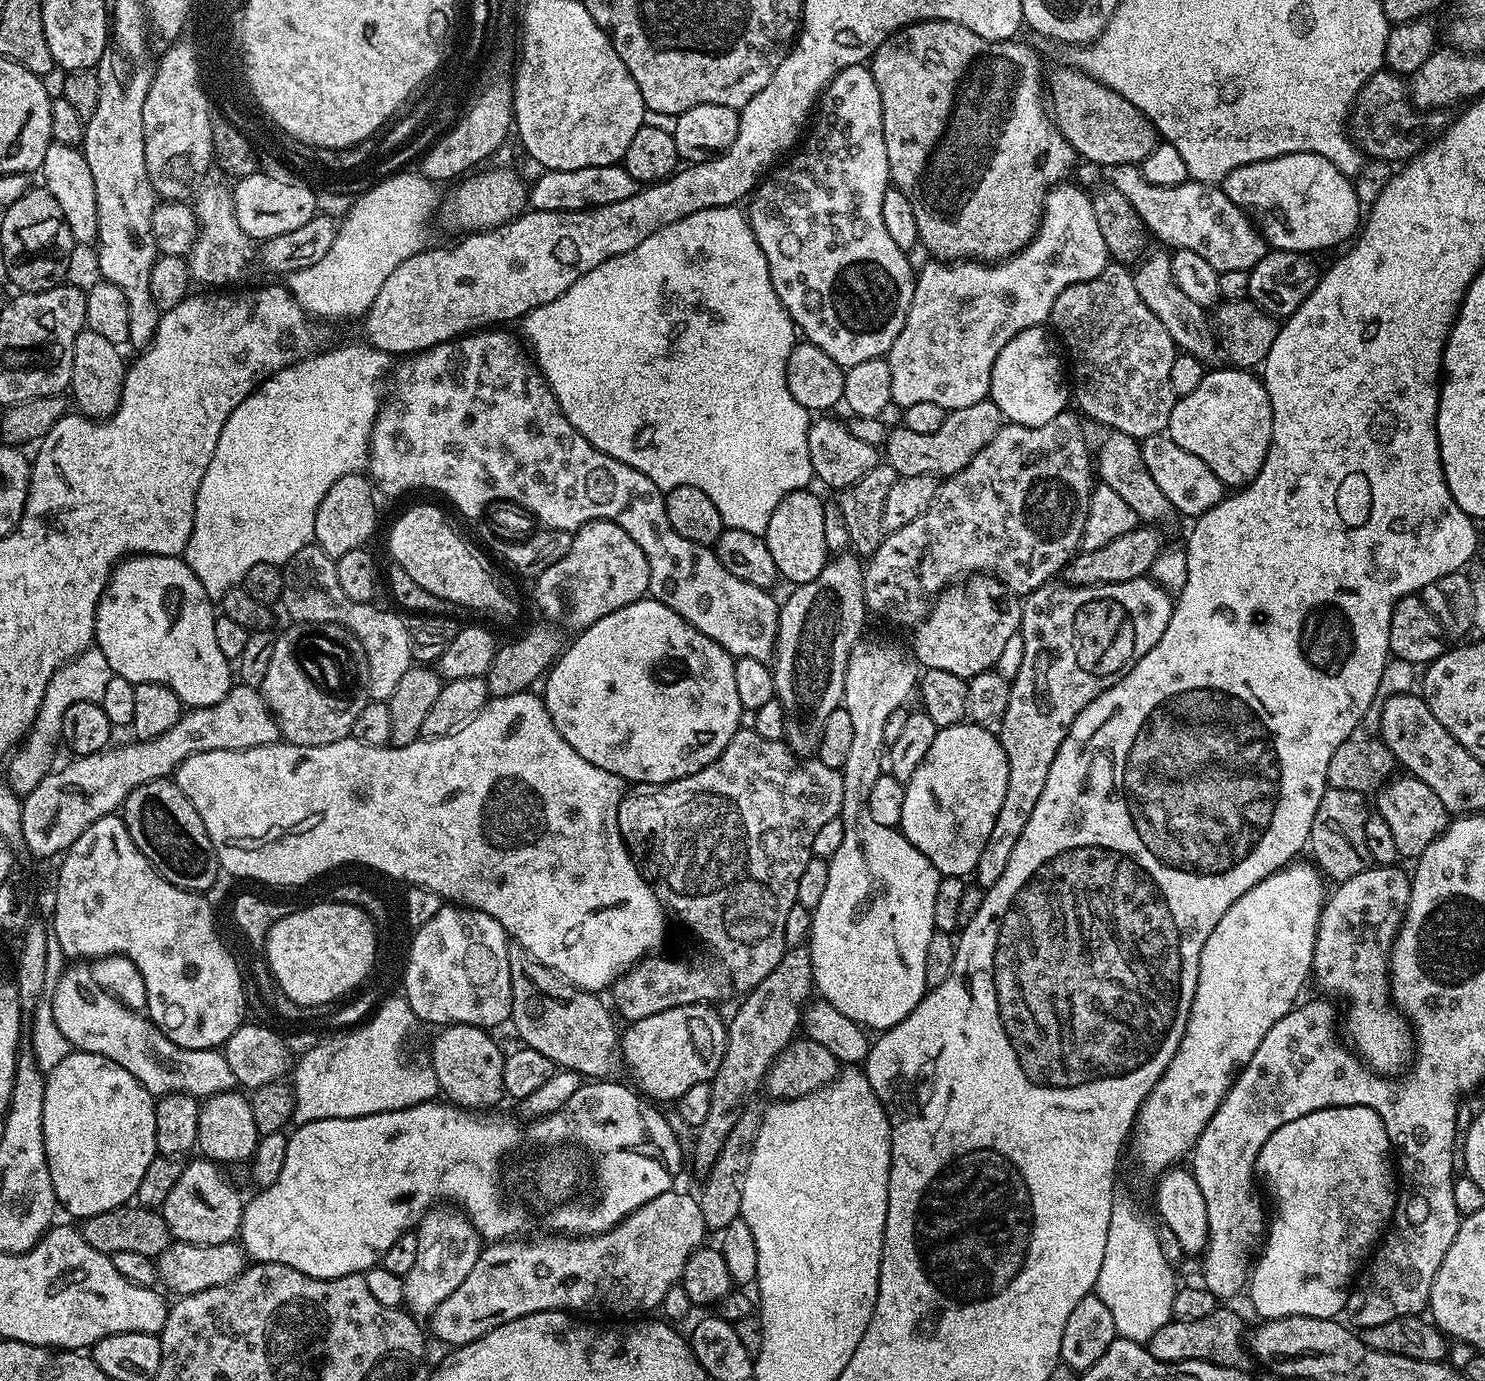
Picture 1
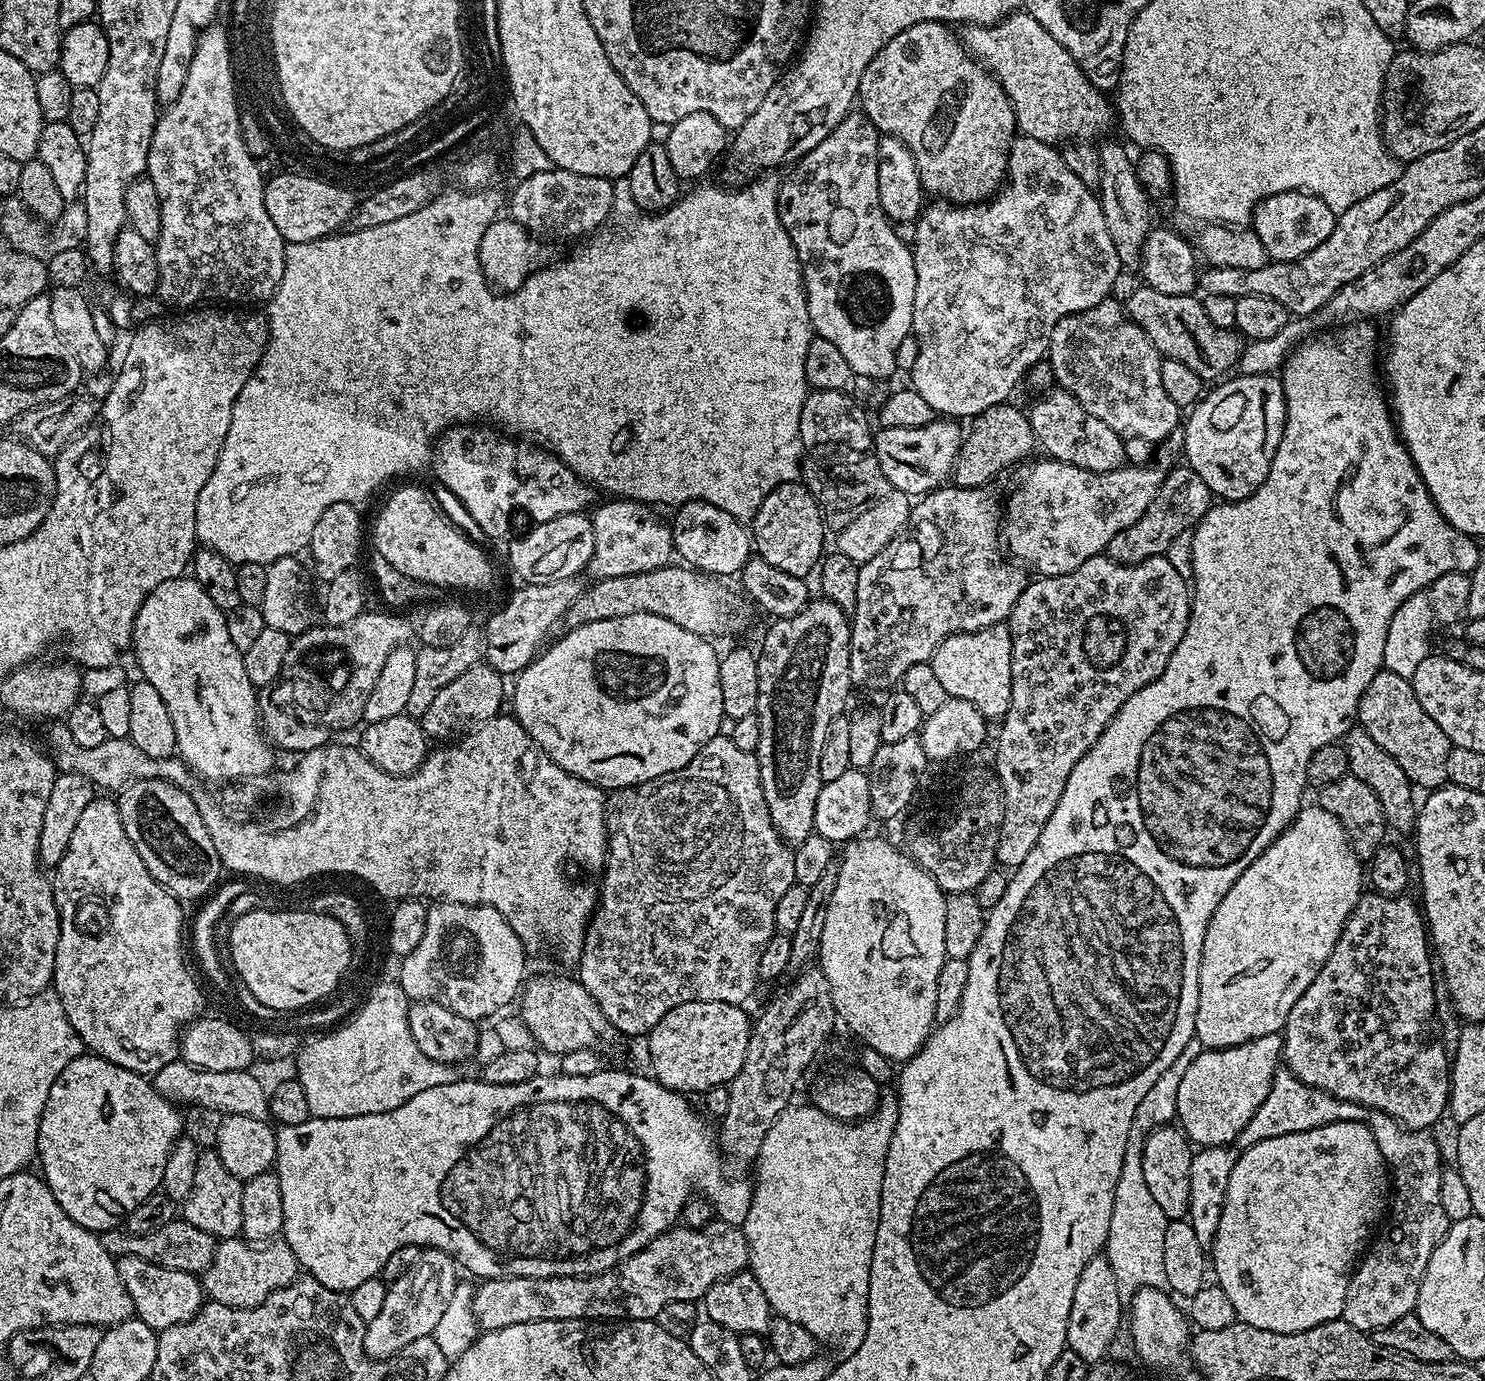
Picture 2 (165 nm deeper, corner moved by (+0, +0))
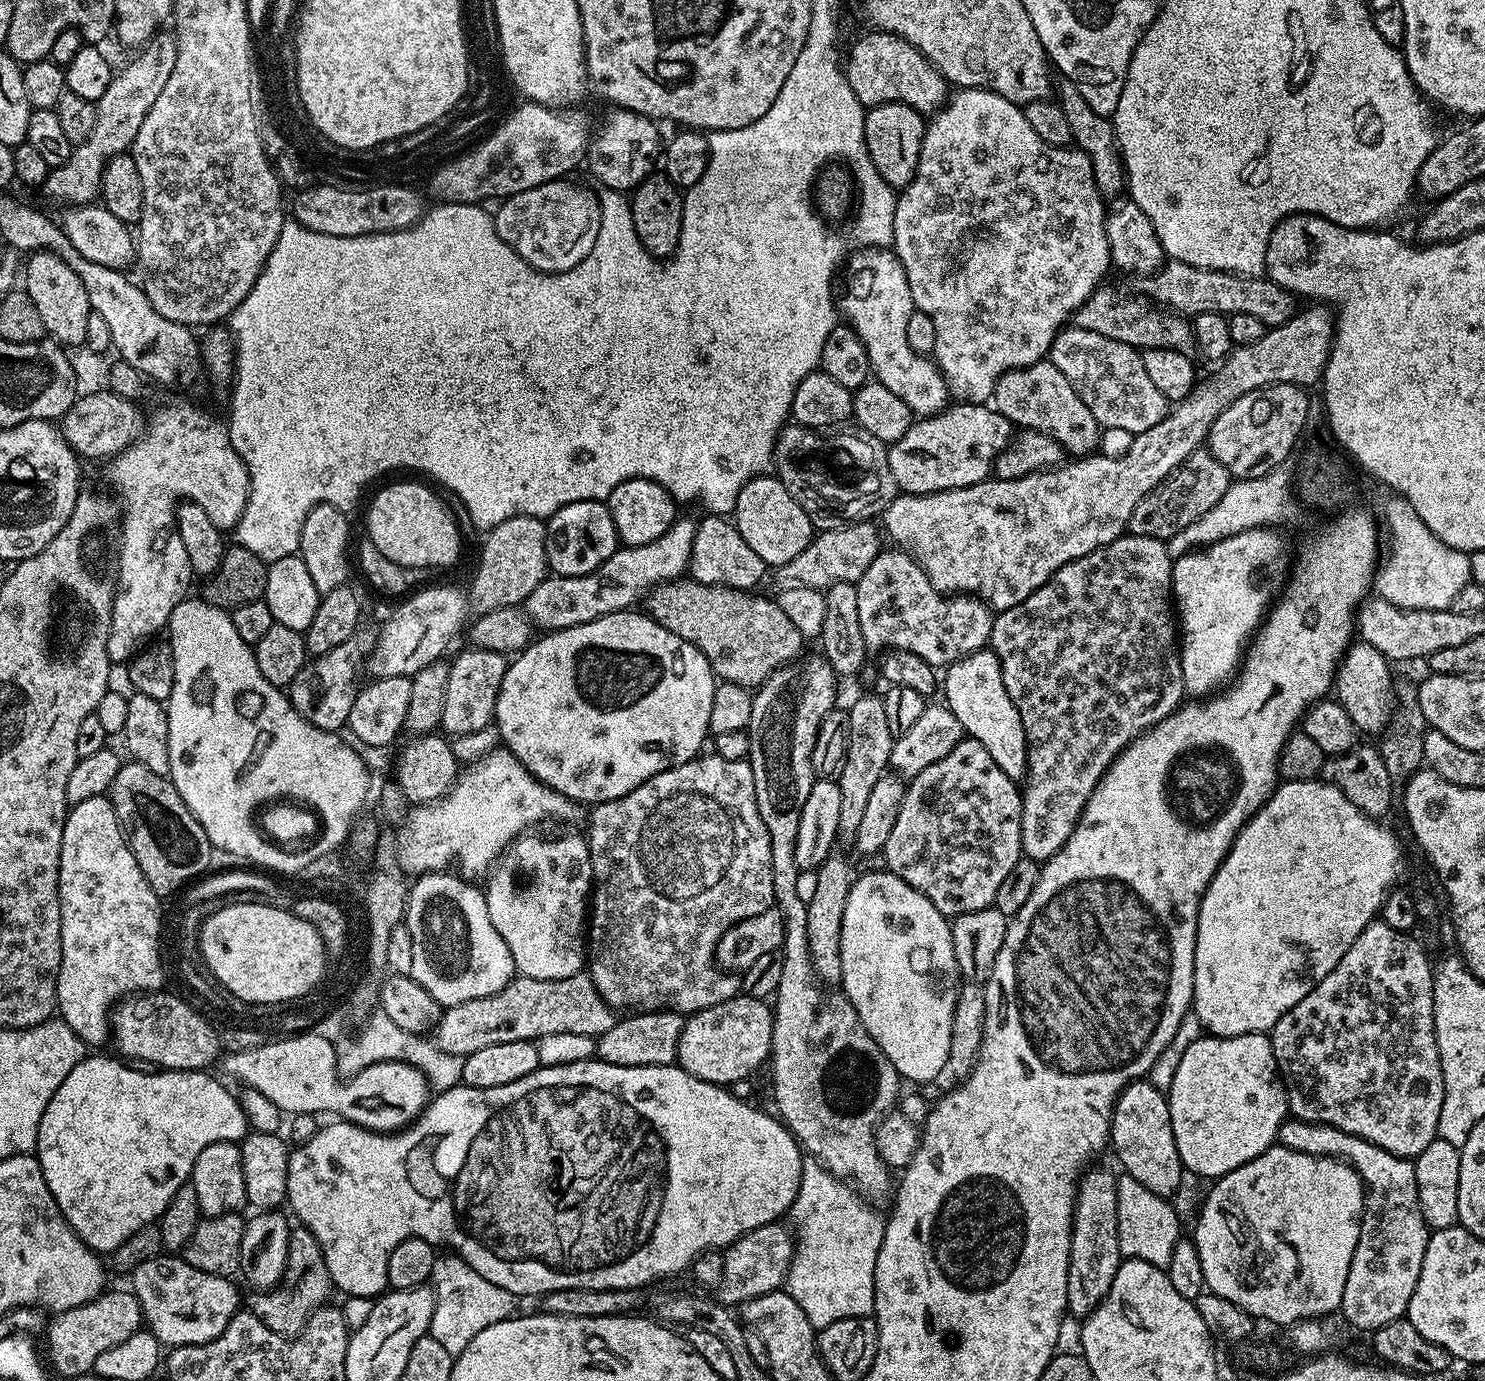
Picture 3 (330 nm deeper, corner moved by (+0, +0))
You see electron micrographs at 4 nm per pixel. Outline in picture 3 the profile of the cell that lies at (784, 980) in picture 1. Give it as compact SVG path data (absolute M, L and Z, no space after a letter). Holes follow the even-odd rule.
M883 695L860 696L852 705L847 705L850 734L846 742L846 758L838 777L842 790L842 815L838 817L838 840L841 845L855 845L858 826L866 811L866 802L878 783L890 768L893 736L886 719L886 706Z

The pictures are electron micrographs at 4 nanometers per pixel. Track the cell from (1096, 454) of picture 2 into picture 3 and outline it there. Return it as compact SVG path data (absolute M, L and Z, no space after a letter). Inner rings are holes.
M1047 358L1002 374L994 386L990 404L1017 429L1029 428L1050 434L1050 438L1054 438L1054 442L1058 442L1064 447L1065 453L1073 457L1083 458L1100 447L1100 423L1094 414L1090 414L1086 402L1078 398L1074 386L1066 382L1066 374L1062 374L1062 370L1058 370L1058 366L1054 366Z

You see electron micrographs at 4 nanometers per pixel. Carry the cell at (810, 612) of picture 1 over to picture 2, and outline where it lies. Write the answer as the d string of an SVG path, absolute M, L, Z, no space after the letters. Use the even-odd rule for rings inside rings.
M823 598L809 599L802 611L793 616L773 619L769 624L772 625L756 657L758 698L755 713L762 726L762 738L755 754L756 761L760 763L762 790L770 818L781 838L795 846L806 842L806 838L813 835L814 802L818 802L821 785L818 758L822 754L822 742L826 742L826 730L830 730L830 722L845 711L848 691L854 688L850 678L852 629L849 613Z

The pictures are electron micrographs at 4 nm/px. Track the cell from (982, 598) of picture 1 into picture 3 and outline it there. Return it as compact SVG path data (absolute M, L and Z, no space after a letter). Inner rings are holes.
M991 647L978 652L966 652L963 658L947 665L942 672L943 703L962 722L965 733L971 739L982 742L990 750L990 758L998 762L998 770L1011 780L1020 782L1028 775L1028 739L1018 714L1018 706L1006 694L1006 682L1002 682L1002 666Z

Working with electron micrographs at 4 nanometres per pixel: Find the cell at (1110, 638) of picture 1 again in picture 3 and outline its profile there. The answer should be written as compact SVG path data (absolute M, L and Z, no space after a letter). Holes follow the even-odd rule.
M1125 534L1119 536L1113 544L1107 544L1105 548L1094 550L1062 566L1042 587L1034 590L1030 598L1018 602L1018 606L1010 606L993 619L990 647L1002 666L1002 682L1006 682L1006 694L1010 694L1014 706L1018 706L1018 714L1022 718L1022 726L1028 739L1028 775L1022 784L1022 853L1029 860L1043 862L1058 854L1058 850L1062 850L1062 846L1076 829L1086 802L1104 776L1104 771L1132 741L1165 720L1185 699L1184 675L1178 647L1178 620L1174 615L1172 598L1173 559L1165 541Z

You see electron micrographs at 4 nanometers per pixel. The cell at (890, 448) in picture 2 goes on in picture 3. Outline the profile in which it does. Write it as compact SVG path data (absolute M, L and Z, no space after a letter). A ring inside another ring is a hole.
M956 402L934 416L917 419L898 442L890 445L890 474L894 474L894 482L901 493L913 496L974 486L989 479L998 454L1006 450L1013 435L1011 422L987 403Z

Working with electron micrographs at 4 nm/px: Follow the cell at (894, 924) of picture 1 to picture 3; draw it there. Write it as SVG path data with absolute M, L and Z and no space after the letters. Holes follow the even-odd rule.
M887 870L868 872L865 876L857 875L853 879L852 889L846 898L846 914L842 914L842 978L840 979L842 991L854 1006L854 1010L858 1010L858 1018L862 1026L866 1026L866 1034L870 1034L870 1038L878 1042L882 1054L886 1054L886 1058L894 1062L894 1070L898 1070L901 1078L905 1081L913 1080L916 1083L913 1085L924 1086L920 1084L928 1084L932 1079L937 1079L946 1066L947 1056L950 1054L951 1026L954 1024L959 976L958 962L954 958L954 942L949 917L943 916L934 906L934 902L930 902L930 898L926 898L921 892L914 890L914 886L902 882L902 878Z

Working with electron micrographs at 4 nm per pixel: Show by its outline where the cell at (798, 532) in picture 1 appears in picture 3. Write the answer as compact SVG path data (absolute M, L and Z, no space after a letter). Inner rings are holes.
M772 474L756 476L742 488L742 494L738 494L734 523L742 538L746 538L750 550L762 558L765 566L783 566L798 558L798 554L806 550L814 535L812 519L804 507L793 498L790 490L786 490L781 480Z

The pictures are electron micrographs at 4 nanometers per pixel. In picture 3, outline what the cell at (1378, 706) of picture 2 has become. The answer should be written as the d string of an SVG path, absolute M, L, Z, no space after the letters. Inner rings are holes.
M1356 642L1344 653L1336 669L1336 683L1334 685L1335 699L1350 714L1354 726L1361 732L1383 733L1387 729L1396 704L1394 691L1393 665L1374 646L1363 642Z

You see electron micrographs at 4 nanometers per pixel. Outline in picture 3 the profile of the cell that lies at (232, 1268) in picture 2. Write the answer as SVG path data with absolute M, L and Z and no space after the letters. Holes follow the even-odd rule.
M303 1226L292 1229L290 1238L290 1250L288 1251L288 1265L284 1271L283 1281L275 1288L261 1292L250 1304L250 1310L270 1330L274 1330L279 1336L295 1338L303 1332L308 1324L308 1317L317 1308L323 1308L329 1303L328 1295L334 1291L334 1285L330 1278L330 1270L326 1270L326 1258L322 1254L322 1246L314 1234Z

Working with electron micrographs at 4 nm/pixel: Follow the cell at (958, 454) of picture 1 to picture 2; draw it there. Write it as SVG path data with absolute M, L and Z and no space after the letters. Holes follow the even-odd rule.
M1005 402L998 406L990 406L982 410L972 421L969 428L963 433L958 455L952 461L951 479L958 488L982 488L991 485L991 480L999 472L1007 470L1011 464L1019 465L1024 455L1031 448L1037 447L1036 439L1027 415Z

